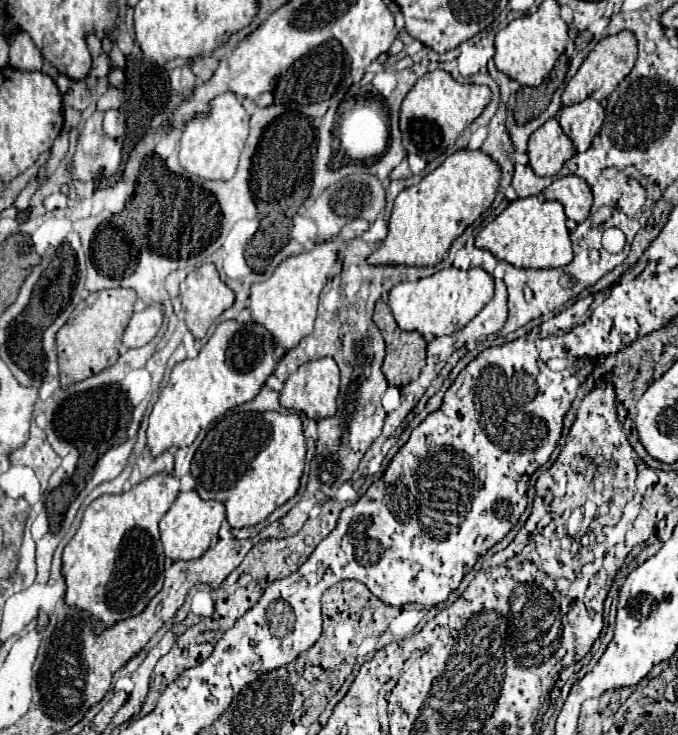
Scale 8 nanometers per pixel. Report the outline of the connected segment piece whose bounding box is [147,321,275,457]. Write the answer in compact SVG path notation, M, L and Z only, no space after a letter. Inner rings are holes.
M237 321L219 323L213 337L195 359L185 359L173 367L173 373L161 391L147 427L147 447L153 457L173 447L189 447L197 433L229 409L251 401L265 379L275 369L273 339L257 323L241 325Z

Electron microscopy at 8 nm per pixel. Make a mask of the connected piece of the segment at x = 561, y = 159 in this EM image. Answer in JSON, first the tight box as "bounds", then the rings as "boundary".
{"bounds":[529,119,575,177],"boundary":[[[549,119],[529,137],[529,165],[539,177],[557,175],[563,163],[573,157],[573,153],[575,147],[563,135],[557,119]]]}

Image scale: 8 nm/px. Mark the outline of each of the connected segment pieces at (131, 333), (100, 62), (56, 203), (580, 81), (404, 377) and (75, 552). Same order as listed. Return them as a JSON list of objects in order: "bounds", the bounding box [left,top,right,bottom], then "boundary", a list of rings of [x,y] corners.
[{"bounds":[123,305,163,347],"boundary":[[[149,305],[147,309],[133,313],[133,317],[125,329],[125,335],[123,335],[123,345],[125,347],[143,347],[157,335],[161,323],[163,323],[163,311],[159,305]]]},{"bounds":[91,53,110,78],"boundary":[[[102,53],[99,57],[93,59],[93,65],[91,65],[91,77],[101,78],[108,77],[110,66],[108,63],[108,55]]]},{"bounds":[43,193,65,211],"boundary":[[[53,193],[53,195],[49,195],[45,201],[43,201],[43,207],[47,209],[47,211],[53,211],[53,209],[57,209],[57,207],[65,207],[65,195],[63,193]]]},{"bounds":[561,31,637,107],"boundary":[[[621,31],[613,37],[605,37],[603,41],[599,41],[595,45],[595,49],[587,55],[587,59],[583,61],[579,71],[569,79],[569,83],[561,95],[561,105],[567,107],[573,103],[585,101],[589,97],[593,97],[595,101],[607,99],[615,91],[615,87],[631,73],[635,59],[637,59],[637,41],[635,41],[633,33]]]},{"bounds":[373,299,425,387],"boundary":[[[379,299],[373,313],[375,325],[381,329],[381,335],[385,339],[385,361],[383,361],[383,375],[389,385],[405,387],[413,379],[413,369],[417,365],[417,359],[425,359],[425,339],[421,333],[407,333],[401,331],[391,315],[389,305]]]},{"bounds":[63,473,179,633],"boundary":[[[157,473],[139,485],[133,485],[129,491],[119,495],[101,495],[95,499],[83,515],[83,521],[73,535],[73,539],[63,549],[63,577],[65,577],[65,603],[69,607],[81,609],[87,613],[93,625],[93,633],[103,633],[109,625],[125,621],[143,613],[149,601],[163,587],[163,545],[159,539],[159,521],[169,511],[171,503],[179,495],[179,479],[169,473]]]}]

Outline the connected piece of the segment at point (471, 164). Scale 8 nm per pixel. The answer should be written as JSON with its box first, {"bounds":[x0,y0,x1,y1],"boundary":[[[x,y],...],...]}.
{"bounds":[369,151,501,267],"boundary":[[[457,151],[449,155],[421,183],[403,189],[393,205],[387,237],[369,255],[369,265],[435,267],[447,255],[451,243],[493,203],[501,171],[483,151]]]}

